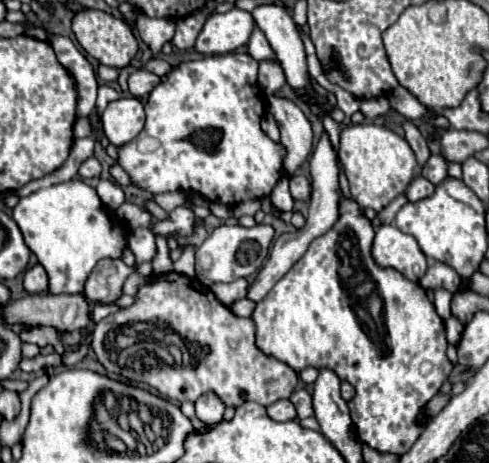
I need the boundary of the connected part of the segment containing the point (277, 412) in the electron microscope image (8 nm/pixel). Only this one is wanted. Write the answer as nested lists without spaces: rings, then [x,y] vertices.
[[[280,399],[268,407],[268,415],[274,421],[292,421],[296,419],[296,409],[288,399]]]

